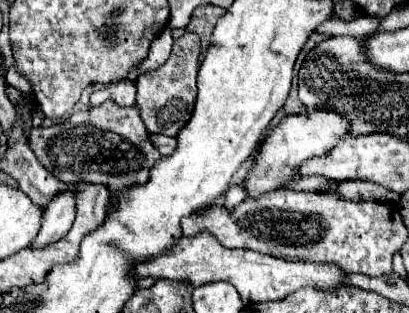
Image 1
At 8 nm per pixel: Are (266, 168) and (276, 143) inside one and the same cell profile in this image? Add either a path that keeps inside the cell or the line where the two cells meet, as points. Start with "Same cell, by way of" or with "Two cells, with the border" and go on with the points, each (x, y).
Same cell, by way of (270, 156)

